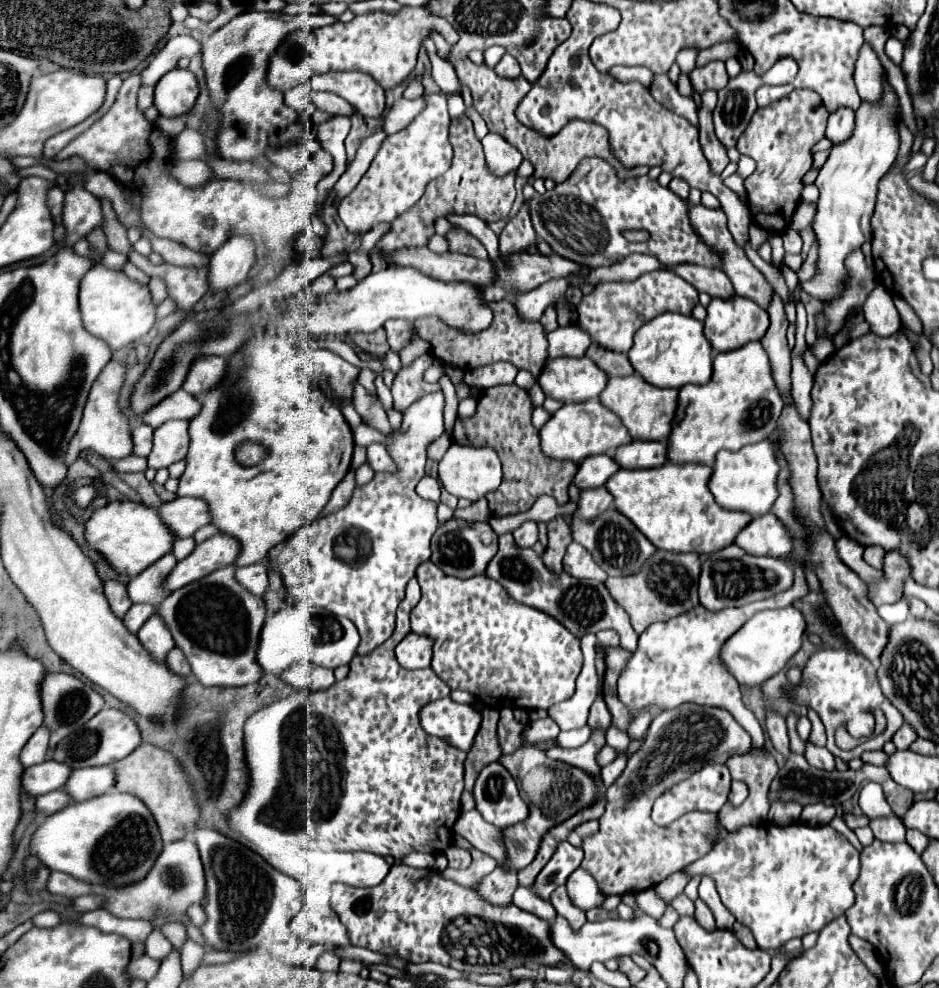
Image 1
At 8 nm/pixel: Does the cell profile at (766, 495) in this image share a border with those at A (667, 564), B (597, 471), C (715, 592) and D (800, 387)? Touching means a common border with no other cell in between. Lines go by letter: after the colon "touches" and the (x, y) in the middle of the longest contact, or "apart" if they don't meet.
A: apart
B: apart
C: apart
D: apart

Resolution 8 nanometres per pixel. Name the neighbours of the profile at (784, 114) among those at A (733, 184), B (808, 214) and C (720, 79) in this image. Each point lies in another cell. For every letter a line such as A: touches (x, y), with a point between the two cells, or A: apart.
A: touches (746, 192)
B: touches (792, 214)
C: apart

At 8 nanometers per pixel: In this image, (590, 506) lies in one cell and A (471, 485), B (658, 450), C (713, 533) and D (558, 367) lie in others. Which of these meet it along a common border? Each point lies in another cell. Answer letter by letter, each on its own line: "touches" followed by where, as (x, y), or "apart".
A: apart
B: apart
C: touches (611, 494)
D: apart

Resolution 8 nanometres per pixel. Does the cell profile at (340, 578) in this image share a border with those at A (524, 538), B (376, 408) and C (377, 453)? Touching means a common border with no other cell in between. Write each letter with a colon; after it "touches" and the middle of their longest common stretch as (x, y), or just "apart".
A: apart
B: touches (377, 429)
C: touches (388, 455)

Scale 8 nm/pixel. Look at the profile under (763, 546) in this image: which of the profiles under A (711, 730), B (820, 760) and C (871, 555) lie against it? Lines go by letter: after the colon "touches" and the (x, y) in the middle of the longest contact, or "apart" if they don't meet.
A: apart
B: apart
C: apart

